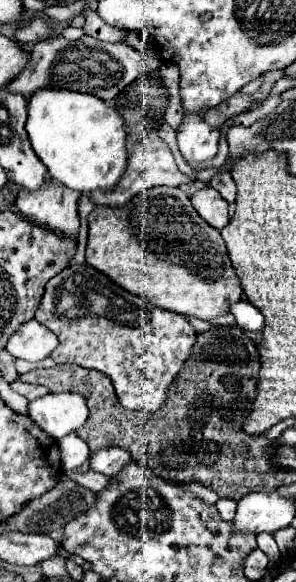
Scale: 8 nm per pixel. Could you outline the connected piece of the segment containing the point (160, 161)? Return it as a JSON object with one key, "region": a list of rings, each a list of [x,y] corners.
{"region":[[[148,134],[140,142],[136,142],[134,152],[132,152],[130,162],[128,162],[128,168],[126,168],[122,180],[118,182],[118,186],[110,192],[96,190],[96,194],[92,192],[90,198],[92,198],[94,204],[100,204],[100,206],[124,206],[124,202],[128,202],[130,198],[134,198],[136,194],[140,194],[148,188],[154,188],[154,186],[182,186],[186,182],[190,182],[190,176],[184,176],[182,172],[178,172],[178,166],[174,162],[174,156],[172,156],[168,144],[158,134],[154,134],[154,136]]]}

